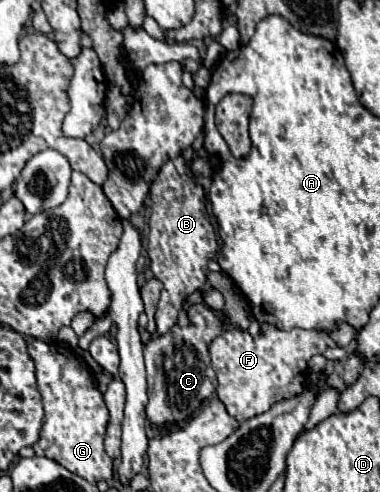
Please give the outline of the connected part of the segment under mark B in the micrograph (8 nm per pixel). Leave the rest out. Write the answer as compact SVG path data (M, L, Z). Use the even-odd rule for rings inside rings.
M176 157L162 165L156 179L150 185L150 237L148 237L148 257L150 269L156 279L162 281L164 291L156 309L156 331L150 339L158 339L168 333L178 319L178 311L182 309L188 293L194 293L206 283L208 261L216 257L218 241L212 223L206 213L204 189L196 185L188 173L182 157Z

